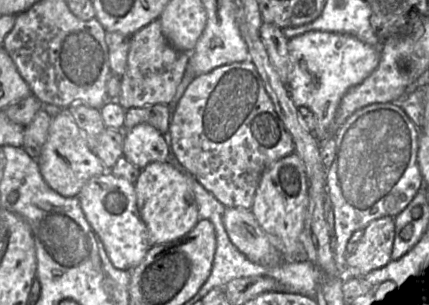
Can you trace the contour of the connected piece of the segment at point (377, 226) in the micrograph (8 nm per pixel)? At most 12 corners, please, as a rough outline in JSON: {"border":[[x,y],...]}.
{"border":[[392,217],[370,223],[340,268],[343,281],[363,278],[392,260]]}

